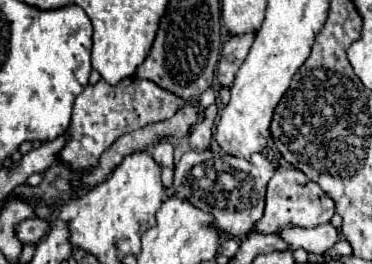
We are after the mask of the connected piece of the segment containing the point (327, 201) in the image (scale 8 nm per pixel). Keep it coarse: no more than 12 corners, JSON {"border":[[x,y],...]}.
{"border":[[277,167],[255,233],[317,227],[333,199],[295,167]]}

